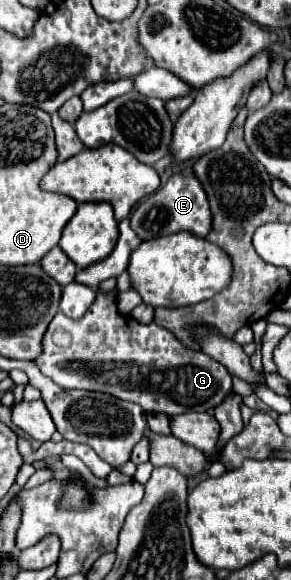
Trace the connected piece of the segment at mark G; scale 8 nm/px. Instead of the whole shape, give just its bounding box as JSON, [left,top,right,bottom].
[35,291,231,417]

